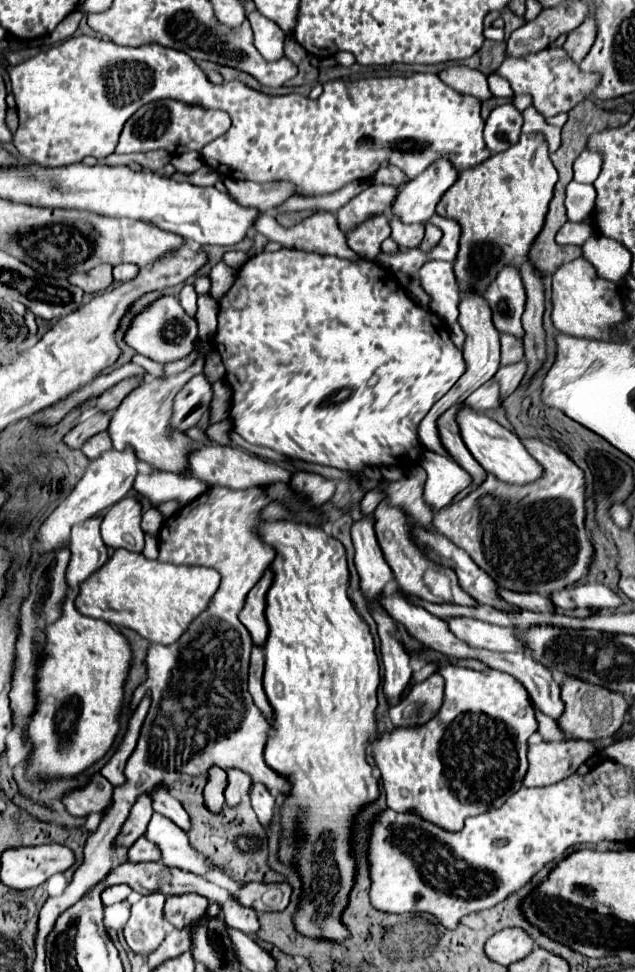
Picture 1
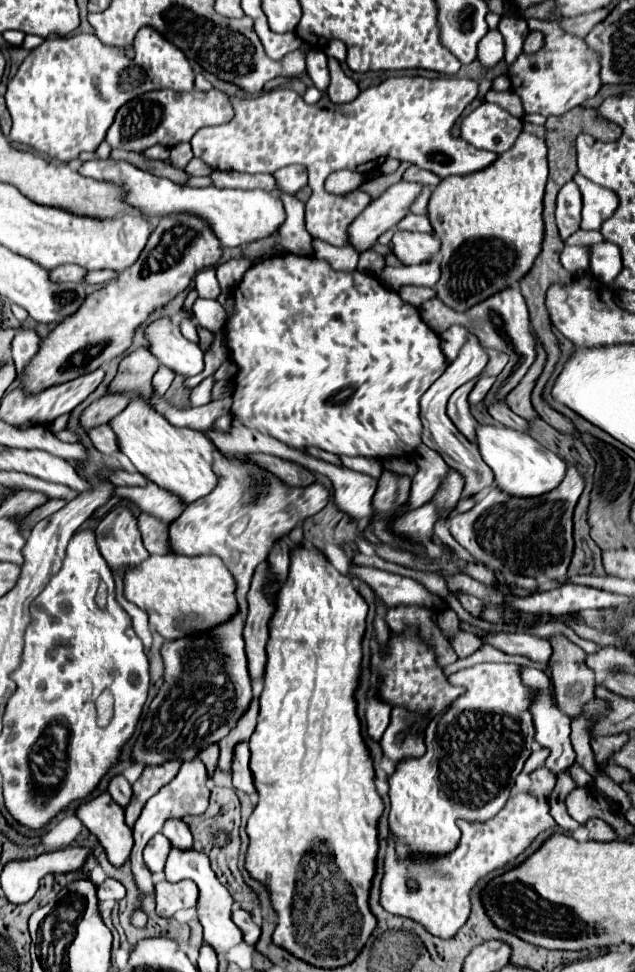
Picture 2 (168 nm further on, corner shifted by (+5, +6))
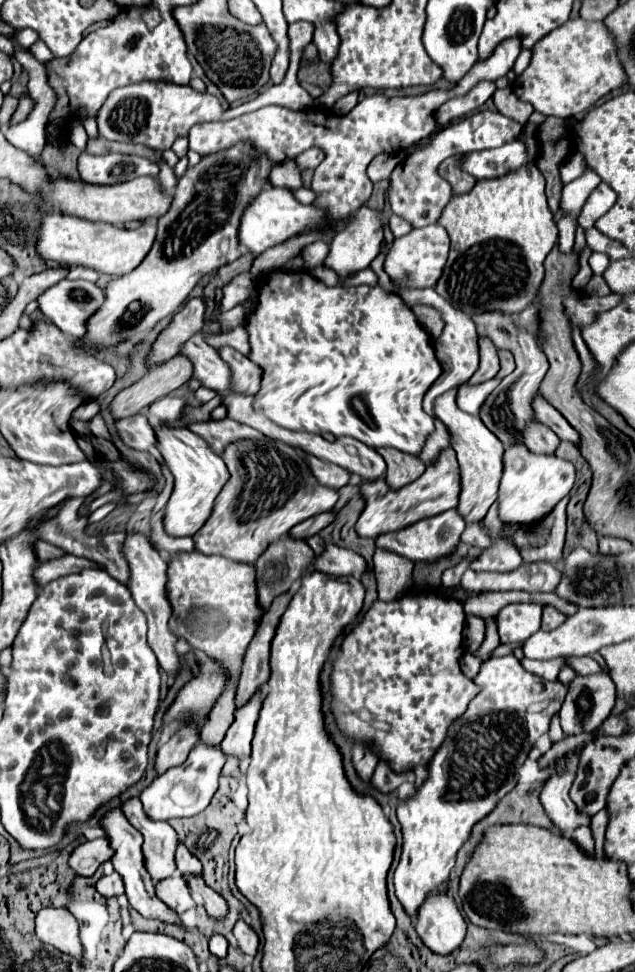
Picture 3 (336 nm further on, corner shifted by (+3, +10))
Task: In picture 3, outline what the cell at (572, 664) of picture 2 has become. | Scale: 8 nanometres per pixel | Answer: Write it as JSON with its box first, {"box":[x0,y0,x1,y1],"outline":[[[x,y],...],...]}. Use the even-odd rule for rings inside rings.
{"box":[542,606,566,630],"outline":[[[546,606],[546,608],[544,608],[544,616],[542,616],[542,628],[544,628],[544,630],[554,630],[554,628],[560,626],[564,620],[566,620],[566,616],[564,616],[562,612],[558,612],[558,610],[552,608],[552,606]]]}

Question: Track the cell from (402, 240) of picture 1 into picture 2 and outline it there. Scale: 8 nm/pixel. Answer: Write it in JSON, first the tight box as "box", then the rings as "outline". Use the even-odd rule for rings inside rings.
{"box":[392,232,440,266],"outline":[[[394,232],[392,254],[406,266],[430,262],[440,250],[440,240],[434,234],[420,232]]]}

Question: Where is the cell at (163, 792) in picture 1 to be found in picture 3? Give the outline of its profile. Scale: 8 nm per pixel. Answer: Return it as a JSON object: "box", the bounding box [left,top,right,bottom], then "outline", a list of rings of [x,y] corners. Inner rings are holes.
{"box":[176,842,202,876],"outline":[[[178,842],[178,848],[176,848],[176,866],[178,866],[178,870],[184,876],[188,876],[188,874],[200,874],[202,872],[200,860],[184,846],[184,842]]]}

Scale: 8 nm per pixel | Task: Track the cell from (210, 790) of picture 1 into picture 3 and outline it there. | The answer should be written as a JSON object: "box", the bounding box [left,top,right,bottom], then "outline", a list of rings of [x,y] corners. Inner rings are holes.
{"box":[168,552,264,746],"outline":[[[180,552],[168,562],[168,602],[172,606],[170,628],[198,652],[216,658],[230,674],[230,686],[214,706],[208,722],[200,730],[200,742],[220,746],[234,718],[234,694],[240,676],[242,656],[250,644],[258,620],[264,614],[256,598],[254,566],[228,560],[224,556],[206,556],[202,552]]]}

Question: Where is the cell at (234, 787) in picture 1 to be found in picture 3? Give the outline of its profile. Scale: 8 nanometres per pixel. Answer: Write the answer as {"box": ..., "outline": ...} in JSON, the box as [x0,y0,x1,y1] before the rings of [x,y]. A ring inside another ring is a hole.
{"box":[236,592,292,708],"outline":[[[292,592],[278,596],[270,610],[262,616],[262,622],[246,650],[242,674],[236,690],[236,708],[248,704],[256,692],[260,692],[270,678],[270,642],[274,638],[280,616],[284,614],[288,602],[292,600]]]}

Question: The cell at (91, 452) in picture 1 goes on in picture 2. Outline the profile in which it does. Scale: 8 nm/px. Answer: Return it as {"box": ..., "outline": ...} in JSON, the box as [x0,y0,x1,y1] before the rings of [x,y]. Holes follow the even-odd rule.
{"box":[88,424,118,454],"outline":[[[108,424],[92,428],[88,434],[90,434],[90,438],[92,438],[92,444],[94,444],[102,454],[114,454],[114,452],[118,452],[116,434],[114,434],[114,430],[112,430]]]}

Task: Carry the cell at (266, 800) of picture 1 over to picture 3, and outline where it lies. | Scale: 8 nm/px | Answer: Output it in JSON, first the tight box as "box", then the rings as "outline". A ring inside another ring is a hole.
{"box":[220,692,262,762],"outline":[[[262,692],[256,694],[244,708],[236,710],[234,722],[232,722],[230,730],[226,732],[226,738],[222,740],[220,748],[226,748],[226,754],[238,758],[240,762],[250,758],[250,742],[252,742],[260,704],[262,704]]]}

